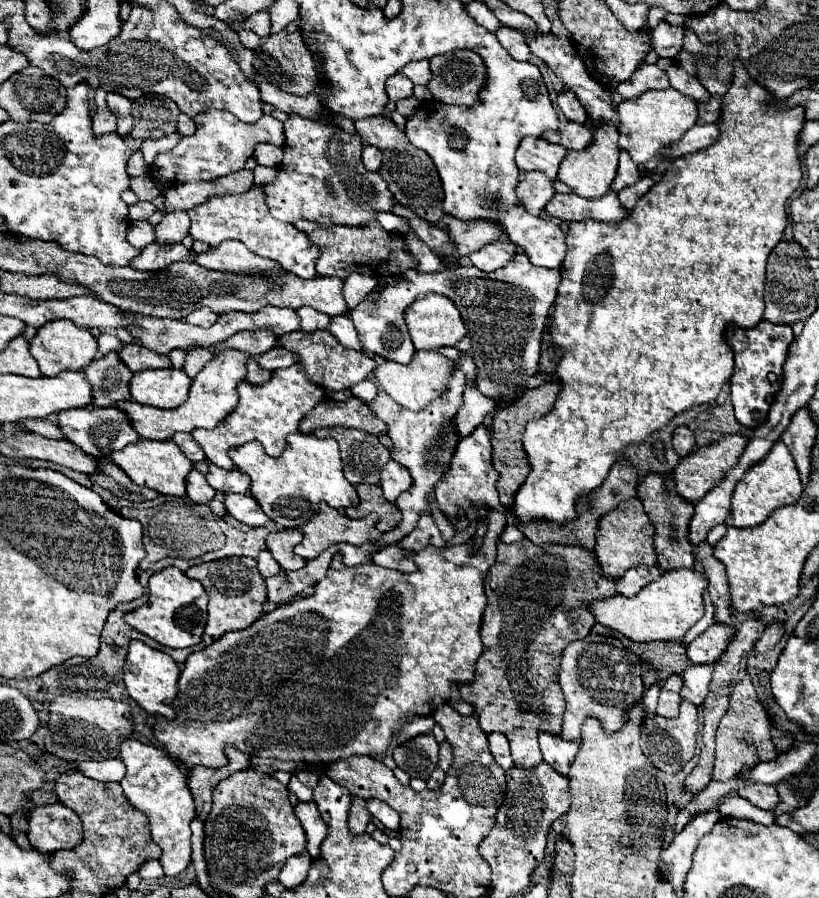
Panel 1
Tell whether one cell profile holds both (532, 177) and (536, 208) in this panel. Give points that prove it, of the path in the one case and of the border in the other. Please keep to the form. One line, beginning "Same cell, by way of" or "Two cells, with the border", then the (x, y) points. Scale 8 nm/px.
Same cell, by way of (539, 192)

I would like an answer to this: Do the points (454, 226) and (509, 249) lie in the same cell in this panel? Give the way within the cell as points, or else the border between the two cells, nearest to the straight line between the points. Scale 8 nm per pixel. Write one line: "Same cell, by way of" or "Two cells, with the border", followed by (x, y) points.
Two cells, with the border (467, 262), (467, 258), (473, 252), (480, 250), (483, 246), (485, 246), (486, 243), (506, 239)

